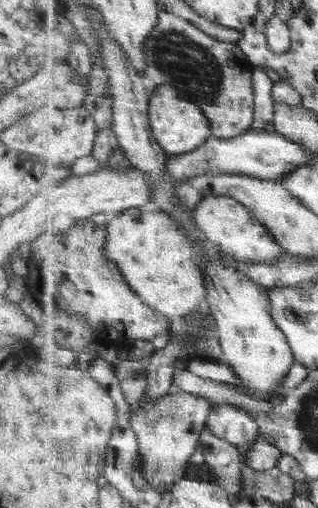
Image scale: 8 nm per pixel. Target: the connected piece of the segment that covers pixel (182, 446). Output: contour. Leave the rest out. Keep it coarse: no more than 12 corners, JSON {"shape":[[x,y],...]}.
{"shape":[[179,391],[133,411],[142,472],[186,477],[214,405]]}

